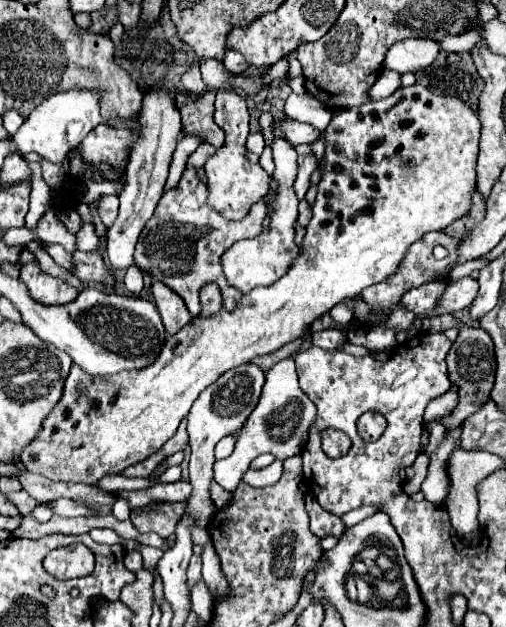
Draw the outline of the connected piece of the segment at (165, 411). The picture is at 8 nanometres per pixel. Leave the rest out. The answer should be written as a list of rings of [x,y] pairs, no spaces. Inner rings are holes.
[[[418,83],[400,87],[382,101],[352,107],[332,117],[324,131],[326,171],[318,183],[314,215],[288,273],[270,287],[256,287],[252,293],[242,295],[234,311],[220,309],[212,317],[194,317],[184,329],[166,339],[156,361],[144,369],[92,377],[72,363],[56,409],[48,413],[40,433],[20,453],[22,465],[52,481],[96,485],[104,475],[120,475],[126,467],[148,459],[176,433],[198,395],[222,373],[300,339],[334,305],[390,277],[414,241],[468,213],[476,183],[478,139],[480,121],[468,105],[458,97],[434,95]]]

